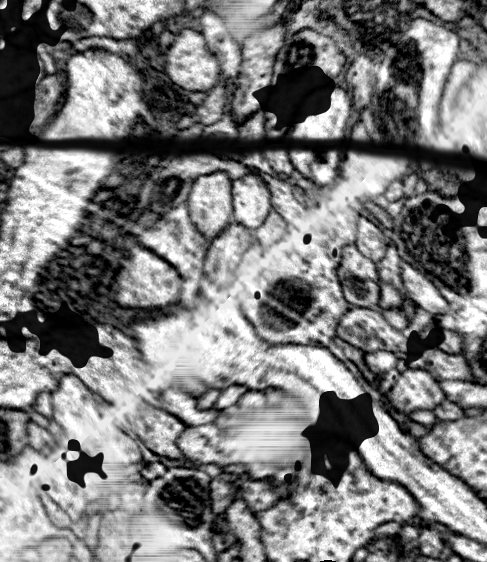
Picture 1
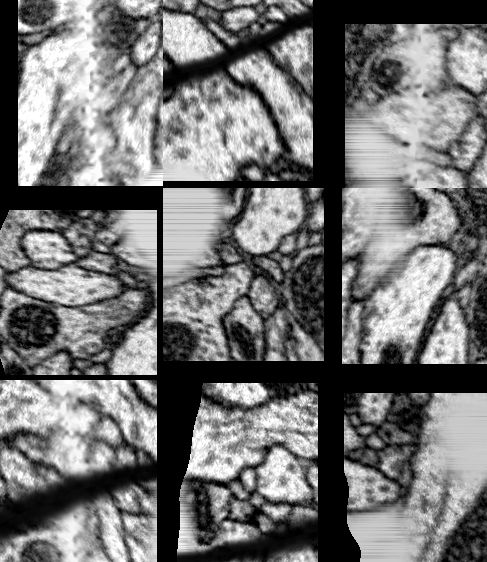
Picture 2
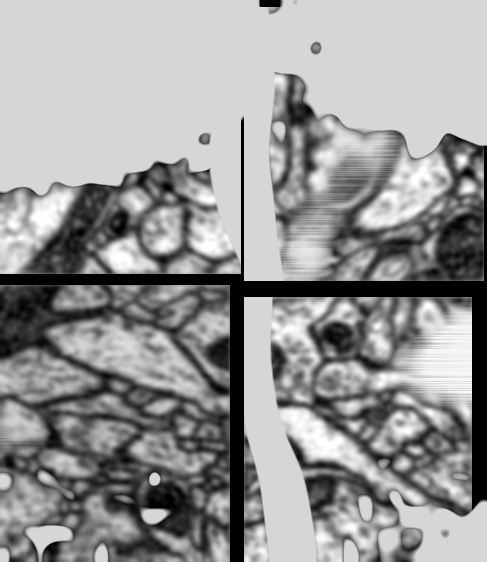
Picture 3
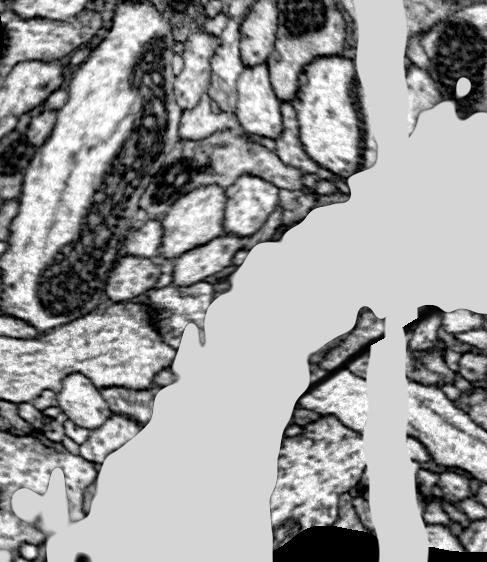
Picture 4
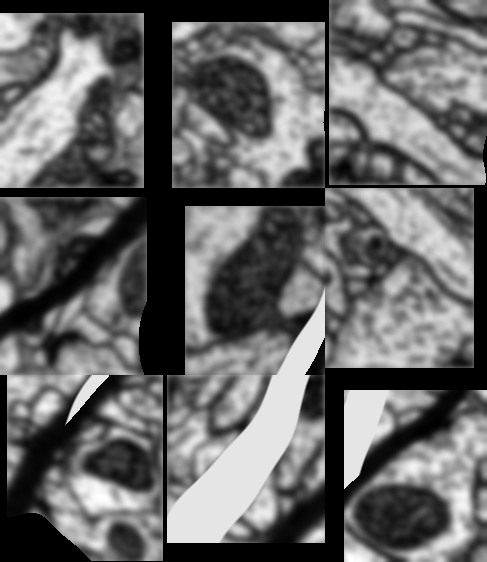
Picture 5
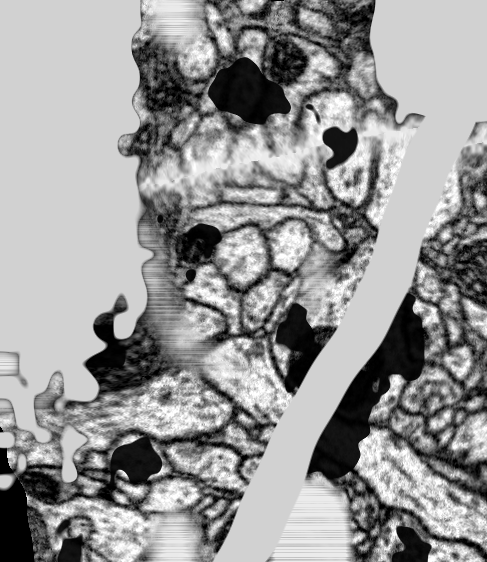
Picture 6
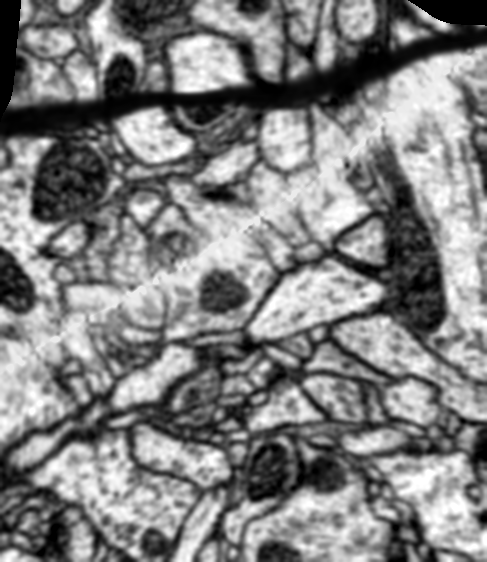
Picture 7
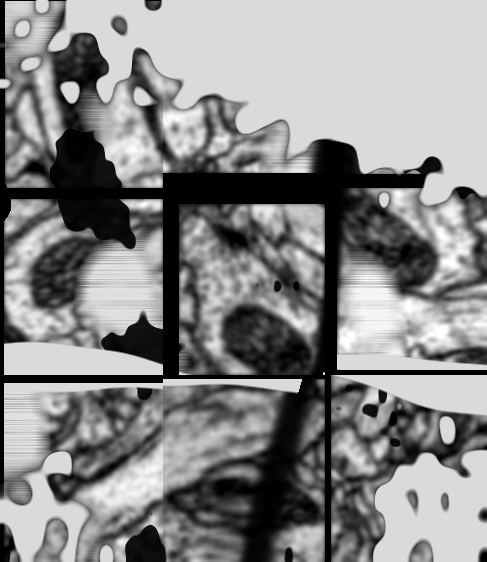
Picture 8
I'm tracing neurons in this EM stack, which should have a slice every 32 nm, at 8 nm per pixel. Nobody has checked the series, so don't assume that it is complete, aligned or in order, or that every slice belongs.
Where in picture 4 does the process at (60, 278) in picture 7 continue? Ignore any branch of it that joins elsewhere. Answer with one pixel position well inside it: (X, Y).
(461, 316)

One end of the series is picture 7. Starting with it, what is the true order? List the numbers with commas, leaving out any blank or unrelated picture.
7, 3, 2, 1, 6, 5, 8, 4

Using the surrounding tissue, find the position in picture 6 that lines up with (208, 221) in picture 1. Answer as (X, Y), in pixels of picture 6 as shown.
(242, 270)

